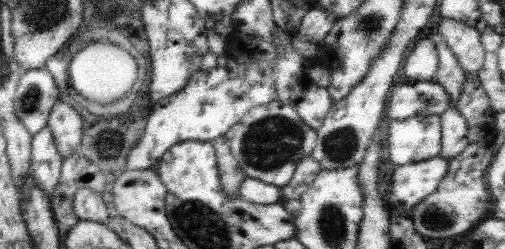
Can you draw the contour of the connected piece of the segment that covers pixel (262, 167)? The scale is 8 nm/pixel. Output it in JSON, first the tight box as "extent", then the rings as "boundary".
{"extent":[224,99,318,189],"boundary":[[[276,99],[250,108],[224,136],[246,176],[282,189],[291,181],[300,160],[312,155],[318,130],[306,125],[290,104]]]}

